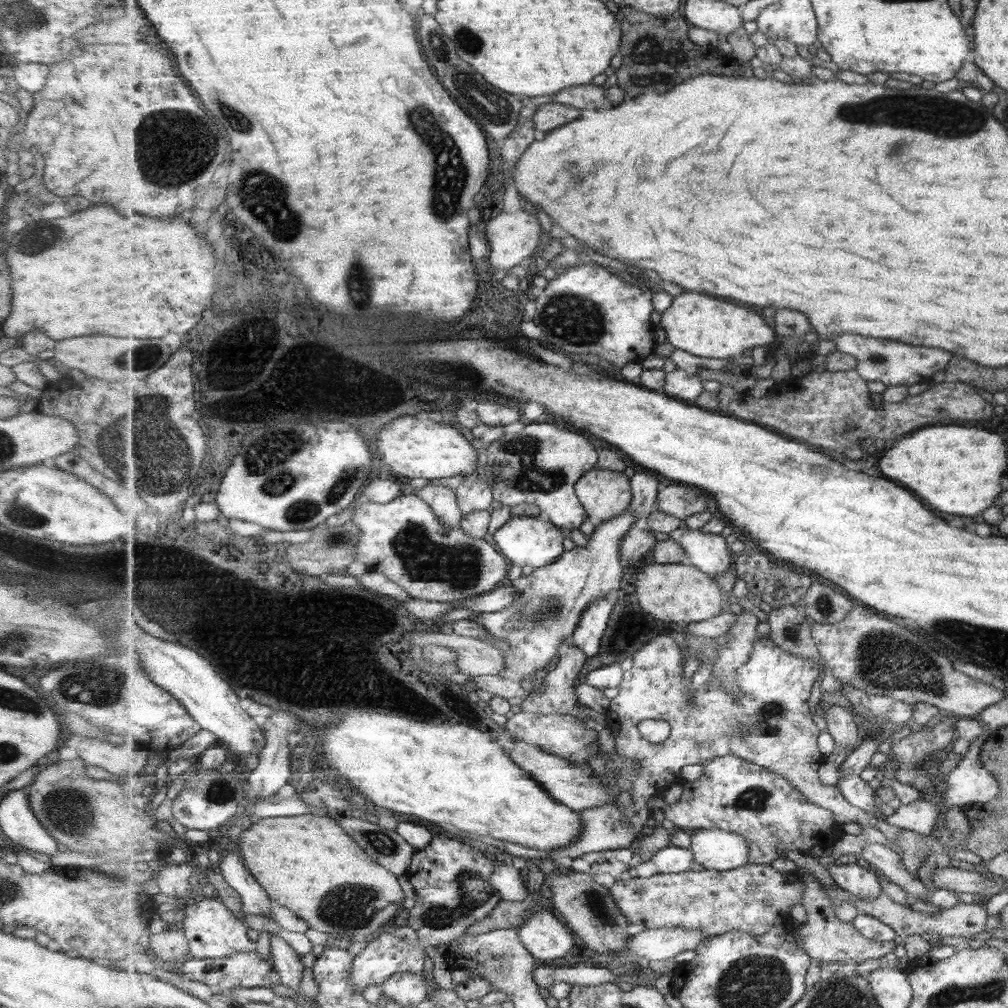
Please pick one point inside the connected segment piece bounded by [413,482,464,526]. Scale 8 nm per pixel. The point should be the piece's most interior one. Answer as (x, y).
(443, 499)

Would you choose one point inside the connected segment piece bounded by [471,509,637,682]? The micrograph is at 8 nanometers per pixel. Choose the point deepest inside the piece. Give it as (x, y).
(549, 604)

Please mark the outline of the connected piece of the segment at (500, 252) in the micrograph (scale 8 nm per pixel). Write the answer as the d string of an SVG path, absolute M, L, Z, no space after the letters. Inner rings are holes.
M523 210L503 211L487 224L492 254L489 262L498 270L519 266L535 253L541 242L541 224L535 215Z

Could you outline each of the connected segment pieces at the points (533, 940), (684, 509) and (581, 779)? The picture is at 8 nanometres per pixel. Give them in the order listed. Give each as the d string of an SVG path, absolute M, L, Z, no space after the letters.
M547 905L519 928L520 937L527 950L539 962L570 957L570 952L580 949L577 936L559 915Z
M675 483L658 492L658 510L685 520L690 516L707 511L710 494L704 489Z
M515 740L515 747L510 755L516 763L519 763L519 766L530 772L536 782L540 782L549 794L554 795L559 802L570 806L578 813L582 810L597 808L608 802L613 802L605 784L600 783L599 778L591 773L591 768L580 767L569 762L566 758L548 753L542 747L527 744L527 742L521 740Z

